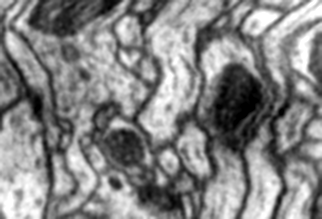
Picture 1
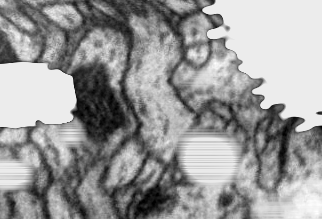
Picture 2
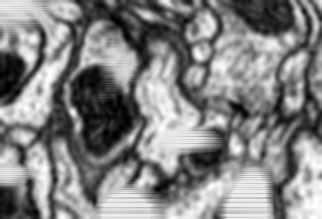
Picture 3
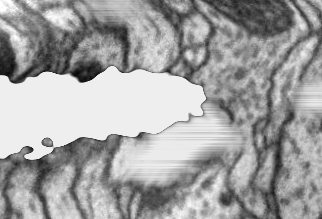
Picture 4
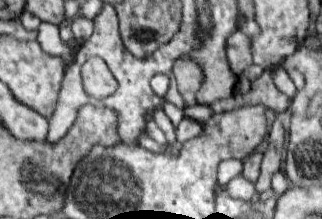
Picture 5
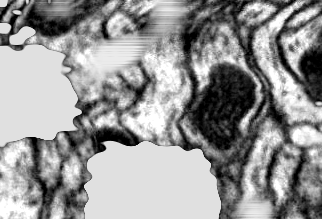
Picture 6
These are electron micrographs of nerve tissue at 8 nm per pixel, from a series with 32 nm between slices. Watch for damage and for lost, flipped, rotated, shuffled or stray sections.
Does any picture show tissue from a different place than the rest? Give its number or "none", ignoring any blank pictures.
5

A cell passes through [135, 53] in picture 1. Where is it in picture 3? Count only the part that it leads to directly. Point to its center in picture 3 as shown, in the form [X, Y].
[200, 54]

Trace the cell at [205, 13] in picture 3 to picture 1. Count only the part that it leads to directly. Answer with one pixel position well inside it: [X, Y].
[129, 31]

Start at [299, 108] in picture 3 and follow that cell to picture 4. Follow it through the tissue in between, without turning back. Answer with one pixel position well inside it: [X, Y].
[286, 80]

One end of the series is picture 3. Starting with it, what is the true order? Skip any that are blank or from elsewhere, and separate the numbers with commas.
3, 6, 2, 4, 1

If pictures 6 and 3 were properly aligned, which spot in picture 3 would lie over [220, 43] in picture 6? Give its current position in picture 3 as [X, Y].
[101, 43]

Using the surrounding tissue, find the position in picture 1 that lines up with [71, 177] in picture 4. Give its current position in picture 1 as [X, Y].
[250, 177]

